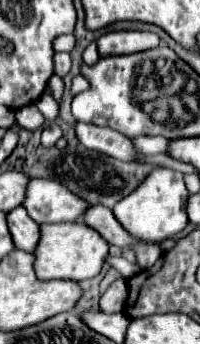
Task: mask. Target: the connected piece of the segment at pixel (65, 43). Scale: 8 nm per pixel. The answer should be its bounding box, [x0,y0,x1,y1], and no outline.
[53,34,75,52]

